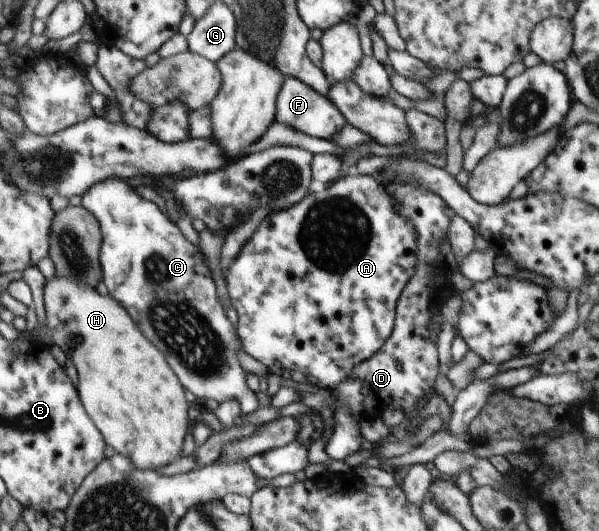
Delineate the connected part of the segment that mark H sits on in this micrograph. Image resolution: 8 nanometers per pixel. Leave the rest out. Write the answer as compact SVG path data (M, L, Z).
M56 274L45 280L43 298L51 338L65 348L75 367L79 368L77 387L81 400L102 430L107 444L115 453L130 456L137 469L157 471L178 460L189 432L189 408L192 406L189 406L185 388L169 366L165 354L141 332L119 300L108 293L103 296L88 282Z

